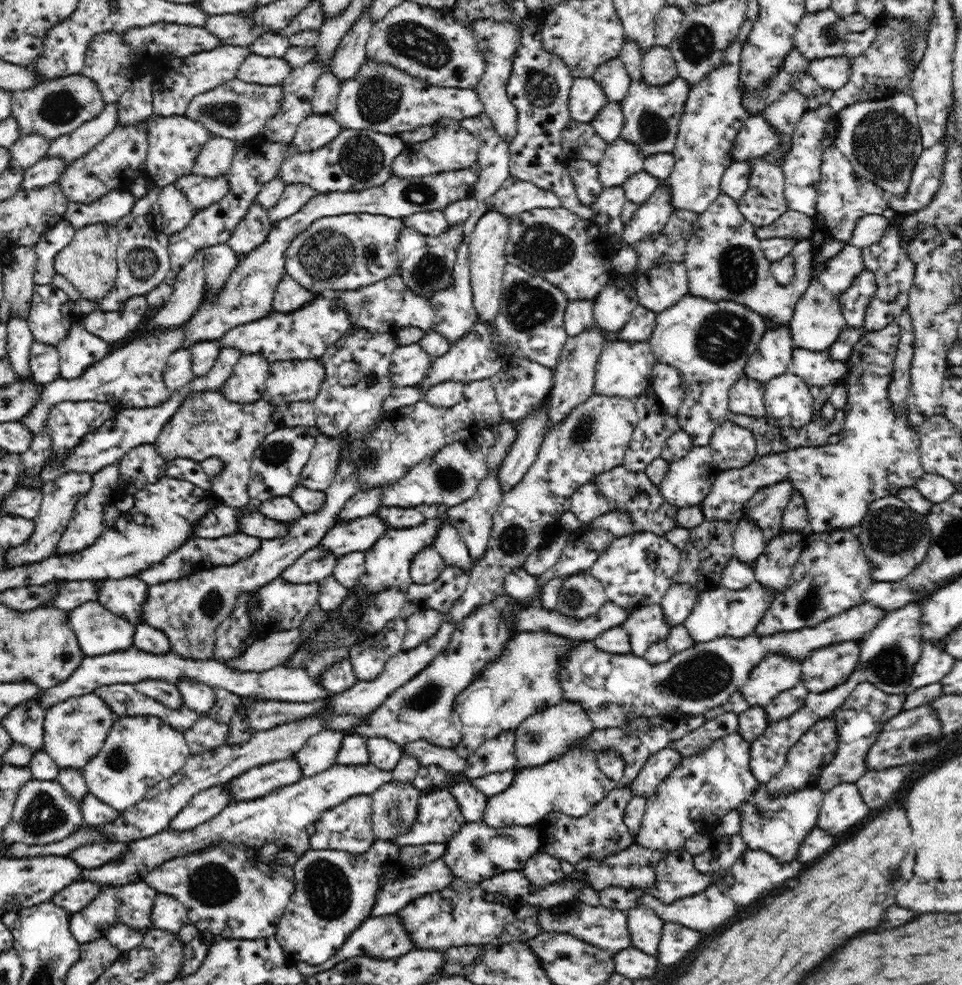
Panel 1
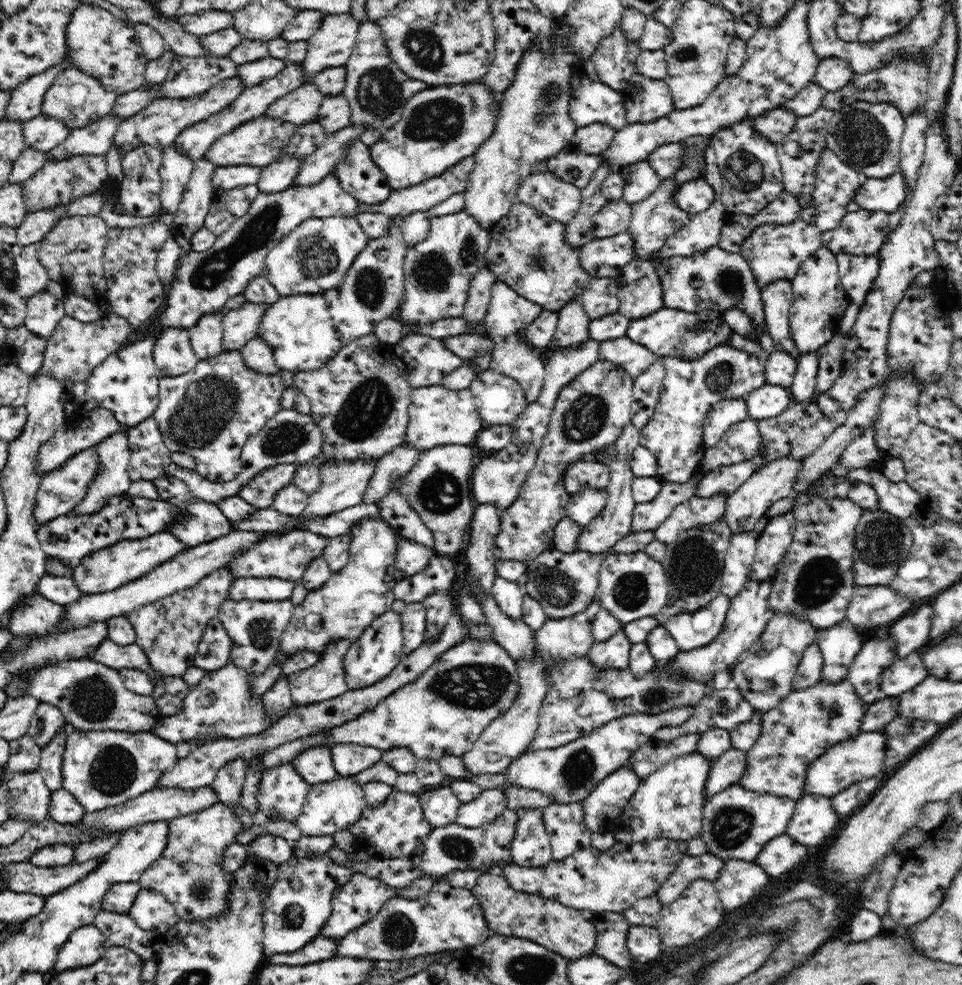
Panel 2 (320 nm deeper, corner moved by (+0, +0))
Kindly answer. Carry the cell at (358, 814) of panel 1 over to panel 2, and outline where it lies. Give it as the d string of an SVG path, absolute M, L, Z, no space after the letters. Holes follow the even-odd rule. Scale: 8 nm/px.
M338 776L330 782L310 786L296 823L304 836L332 835L334 832L346 831L348 826L352 826L352 822L360 818L360 814L366 806L369 804L366 802L363 788L359 782L356 782L355 776Z

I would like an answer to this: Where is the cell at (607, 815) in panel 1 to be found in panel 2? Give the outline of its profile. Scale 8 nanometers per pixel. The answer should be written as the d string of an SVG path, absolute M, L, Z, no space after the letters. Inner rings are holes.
M553 802L545 806L542 812L554 862L590 847L591 834L584 825L584 811L580 803Z

